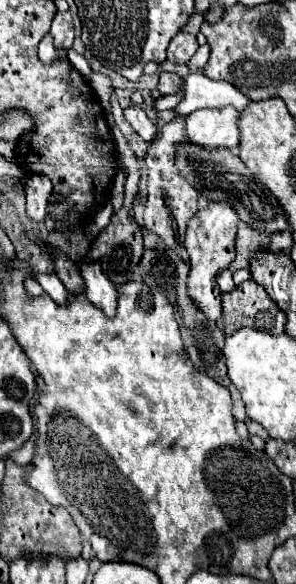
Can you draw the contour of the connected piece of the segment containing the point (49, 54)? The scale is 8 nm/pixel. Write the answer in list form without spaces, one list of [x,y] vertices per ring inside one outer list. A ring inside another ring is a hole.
[[[46,34],[46,36],[42,38],[42,42],[38,44],[38,58],[40,58],[42,62],[68,60],[66,50],[58,50],[58,48],[54,48],[54,44],[52,44],[52,36],[50,36],[50,34]]]

